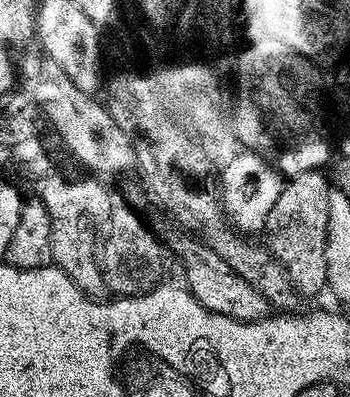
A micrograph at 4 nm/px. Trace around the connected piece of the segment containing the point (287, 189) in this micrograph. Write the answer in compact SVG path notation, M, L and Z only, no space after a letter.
M315 169L287 178L282 195L278 195L278 203L274 203L274 207L270 207L270 215L266 215L262 230L268 250L274 259L278 259L286 271L286 279L290 279L290 283L304 299L325 292L328 284L326 239L330 219L330 181L324 175L321 170Z

